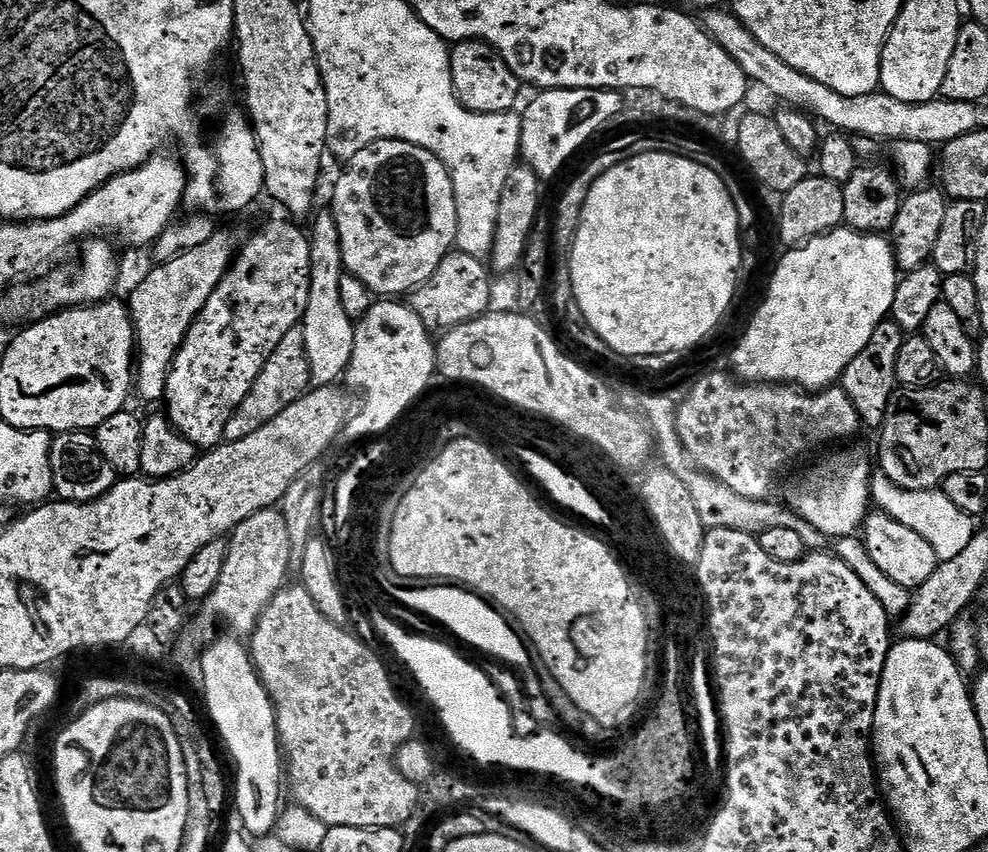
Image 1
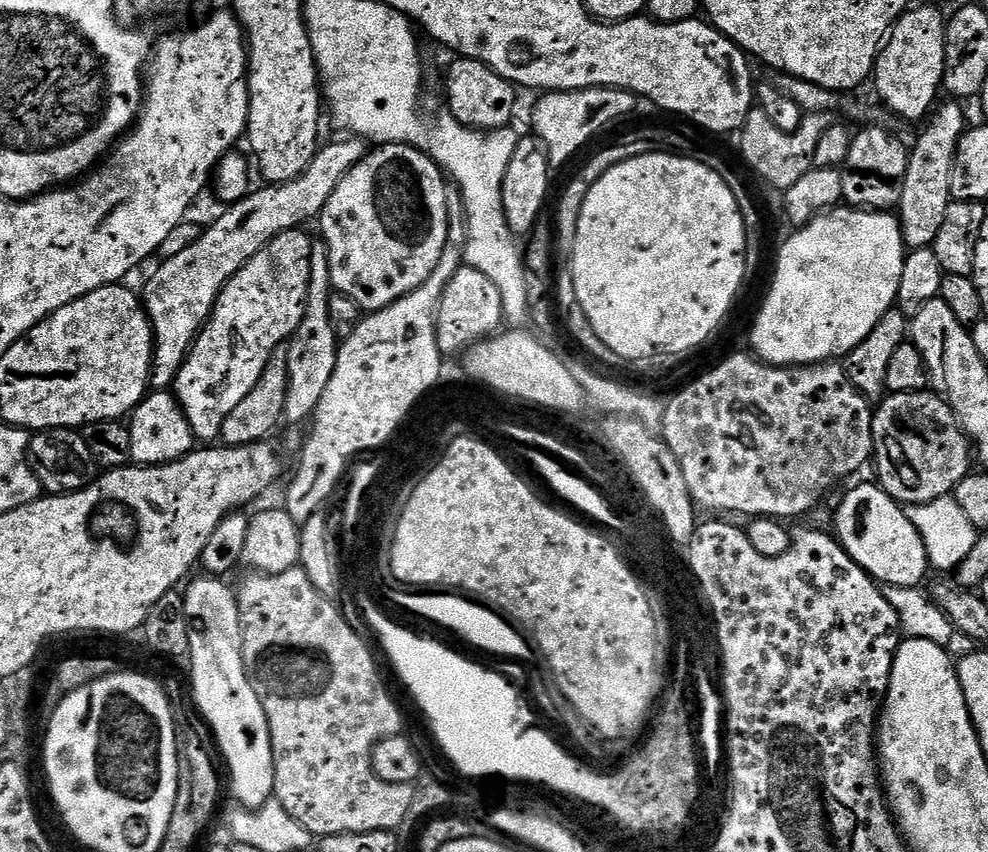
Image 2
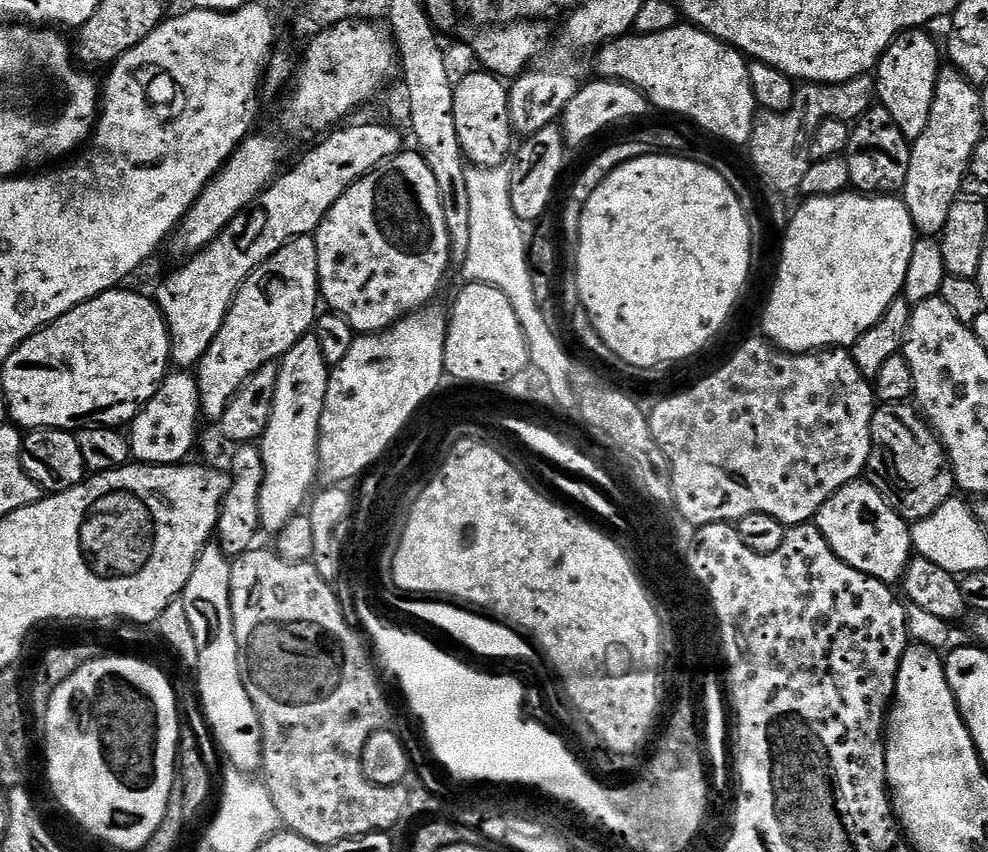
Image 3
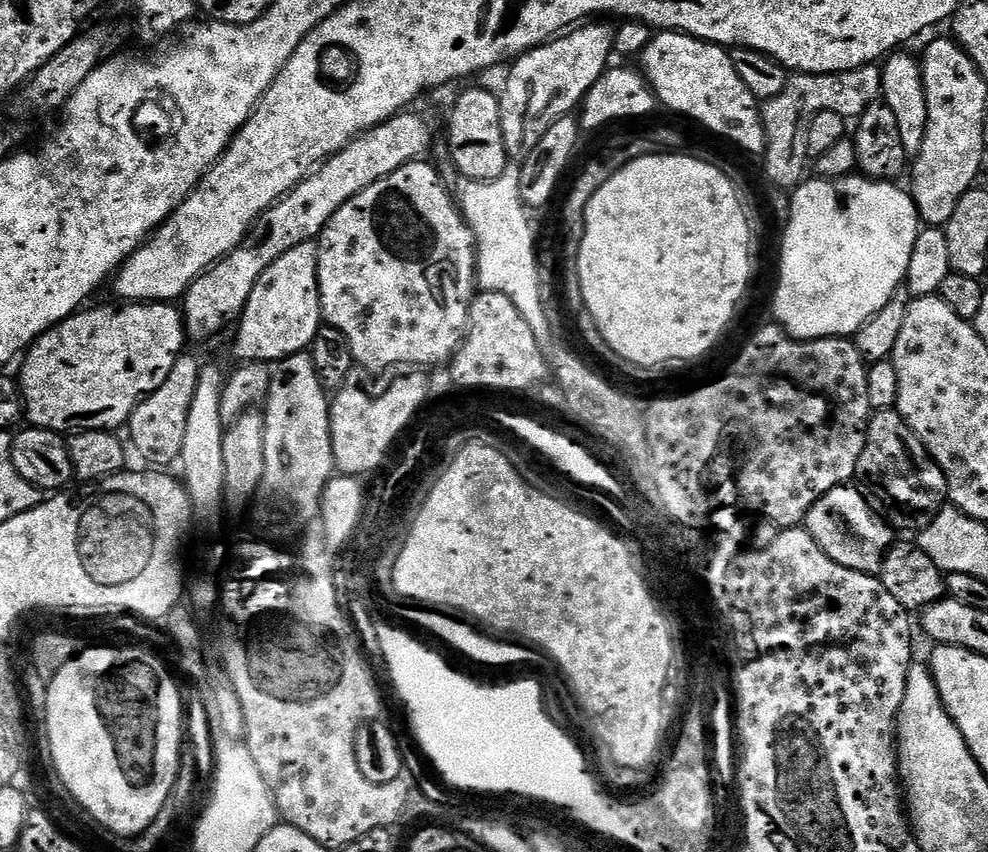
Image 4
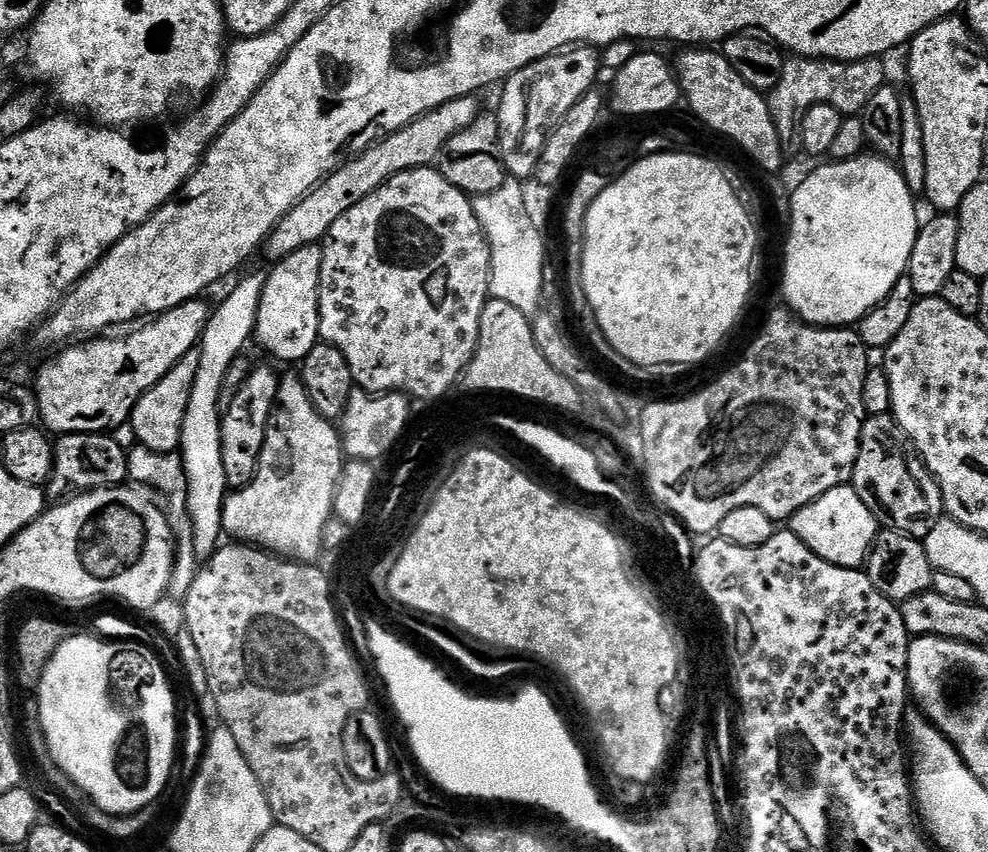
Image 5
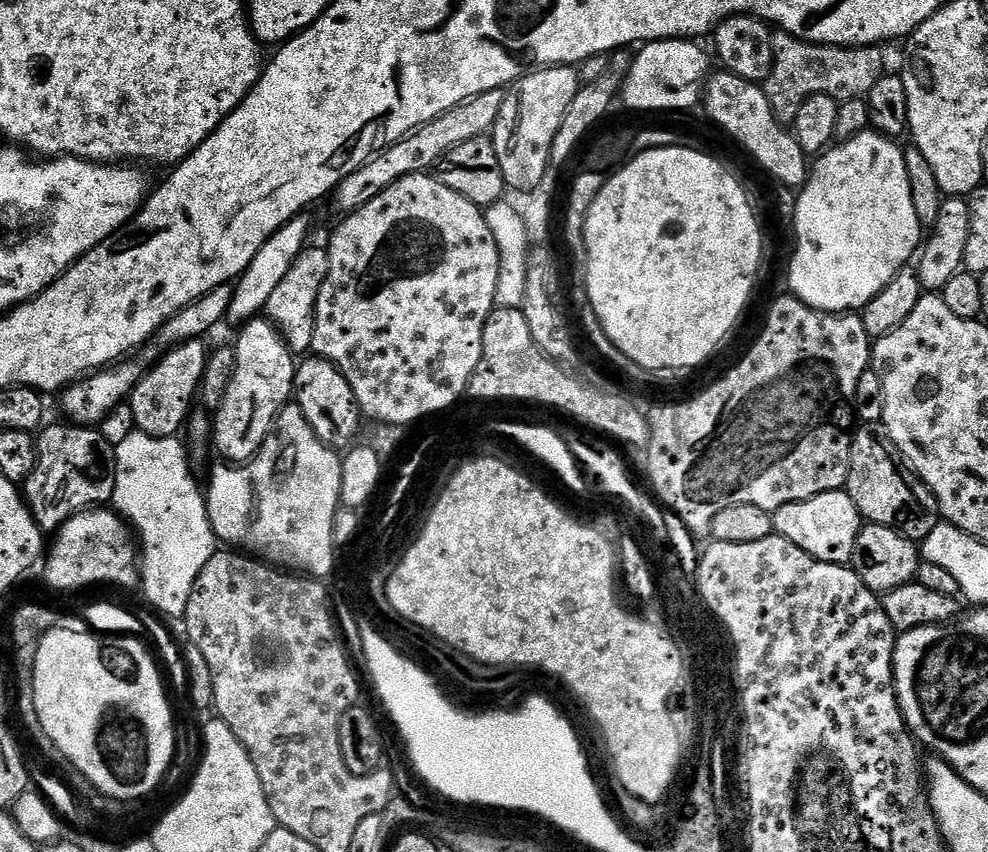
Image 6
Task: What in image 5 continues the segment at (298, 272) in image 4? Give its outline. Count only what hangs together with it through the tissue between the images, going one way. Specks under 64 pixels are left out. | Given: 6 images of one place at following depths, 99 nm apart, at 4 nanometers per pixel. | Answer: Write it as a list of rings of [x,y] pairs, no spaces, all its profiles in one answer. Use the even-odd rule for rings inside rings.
[[[320,244],[302,246],[302,250],[294,250],[294,254],[284,260],[275,261],[272,273],[269,271],[264,279],[254,340],[280,360],[303,362],[306,354],[310,354],[310,350],[321,343],[320,279],[323,253]]]

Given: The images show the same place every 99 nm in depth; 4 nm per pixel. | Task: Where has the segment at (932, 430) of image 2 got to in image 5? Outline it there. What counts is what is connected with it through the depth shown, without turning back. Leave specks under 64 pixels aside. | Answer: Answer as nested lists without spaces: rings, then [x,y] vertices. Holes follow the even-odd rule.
[[[891,415],[865,419],[850,487],[862,502],[866,502],[885,529],[902,532],[906,536],[928,536],[936,521],[945,515],[938,482]]]

